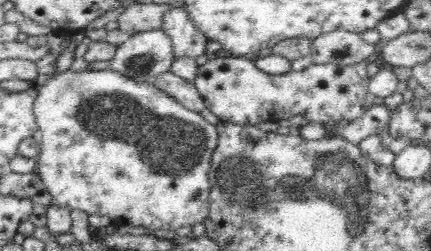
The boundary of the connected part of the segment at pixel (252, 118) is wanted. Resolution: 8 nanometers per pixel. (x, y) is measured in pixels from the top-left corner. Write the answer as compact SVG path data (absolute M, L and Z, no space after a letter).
M209 57L209 60L199 66L195 86L205 99L205 106L220 121L238 125L257 125L260 122L279 121L302 116L308 123L318 122L325 126L325 137L337 137L336 128L343 123L353 122L362 116L375 104L375 96L369 92L370 77L367 73L367 64L371 60L361 60L357 64L339 66L335 63L311 64L305 70L297 72L293 69L285 74L269 74L257 68L257 65L246 57Z

